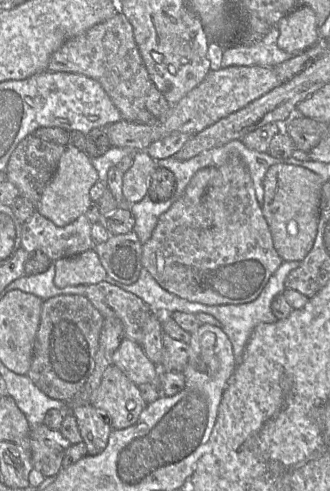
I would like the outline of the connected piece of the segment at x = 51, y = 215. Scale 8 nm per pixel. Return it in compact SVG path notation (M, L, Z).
M66 146L58 167L37 204L37 211L59 227L70 224L86 213L91 202L90 189L98 180L98 172L93 166L91 158L75 147Z

